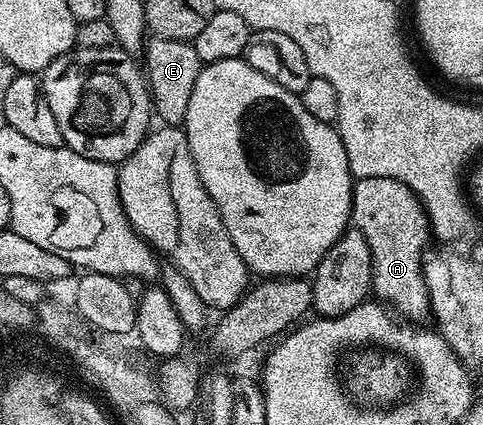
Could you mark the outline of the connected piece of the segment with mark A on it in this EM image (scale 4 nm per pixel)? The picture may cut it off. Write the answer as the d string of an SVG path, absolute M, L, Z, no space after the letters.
M368 176L354 182L350 217L353 225L364 236L364 240L368 240L368 248L372 256L373 297L389 304L394 313L401 317L415 324L425 323L425 318L431 317L431 309L422 265L428 250L426 241L431 241L432 231L426 209L422 207L422 201L400 180L388 180L384 176Z

